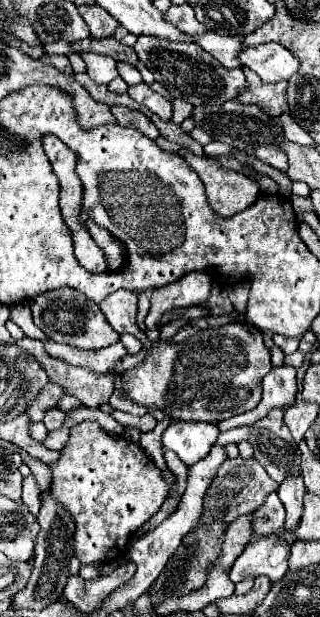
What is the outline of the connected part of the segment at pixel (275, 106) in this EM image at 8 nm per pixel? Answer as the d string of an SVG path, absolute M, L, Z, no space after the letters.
M243 66L243 72L247 76L249 90L239 94L239 102L257 104L259 108L263 108L271 116L279 116L279 114L285 114L289 110L289 104L285 100L287 80L267 84L267 82L261 82L261 78L257 78L257 74L253 74L253 70L249 70L247 66Z

